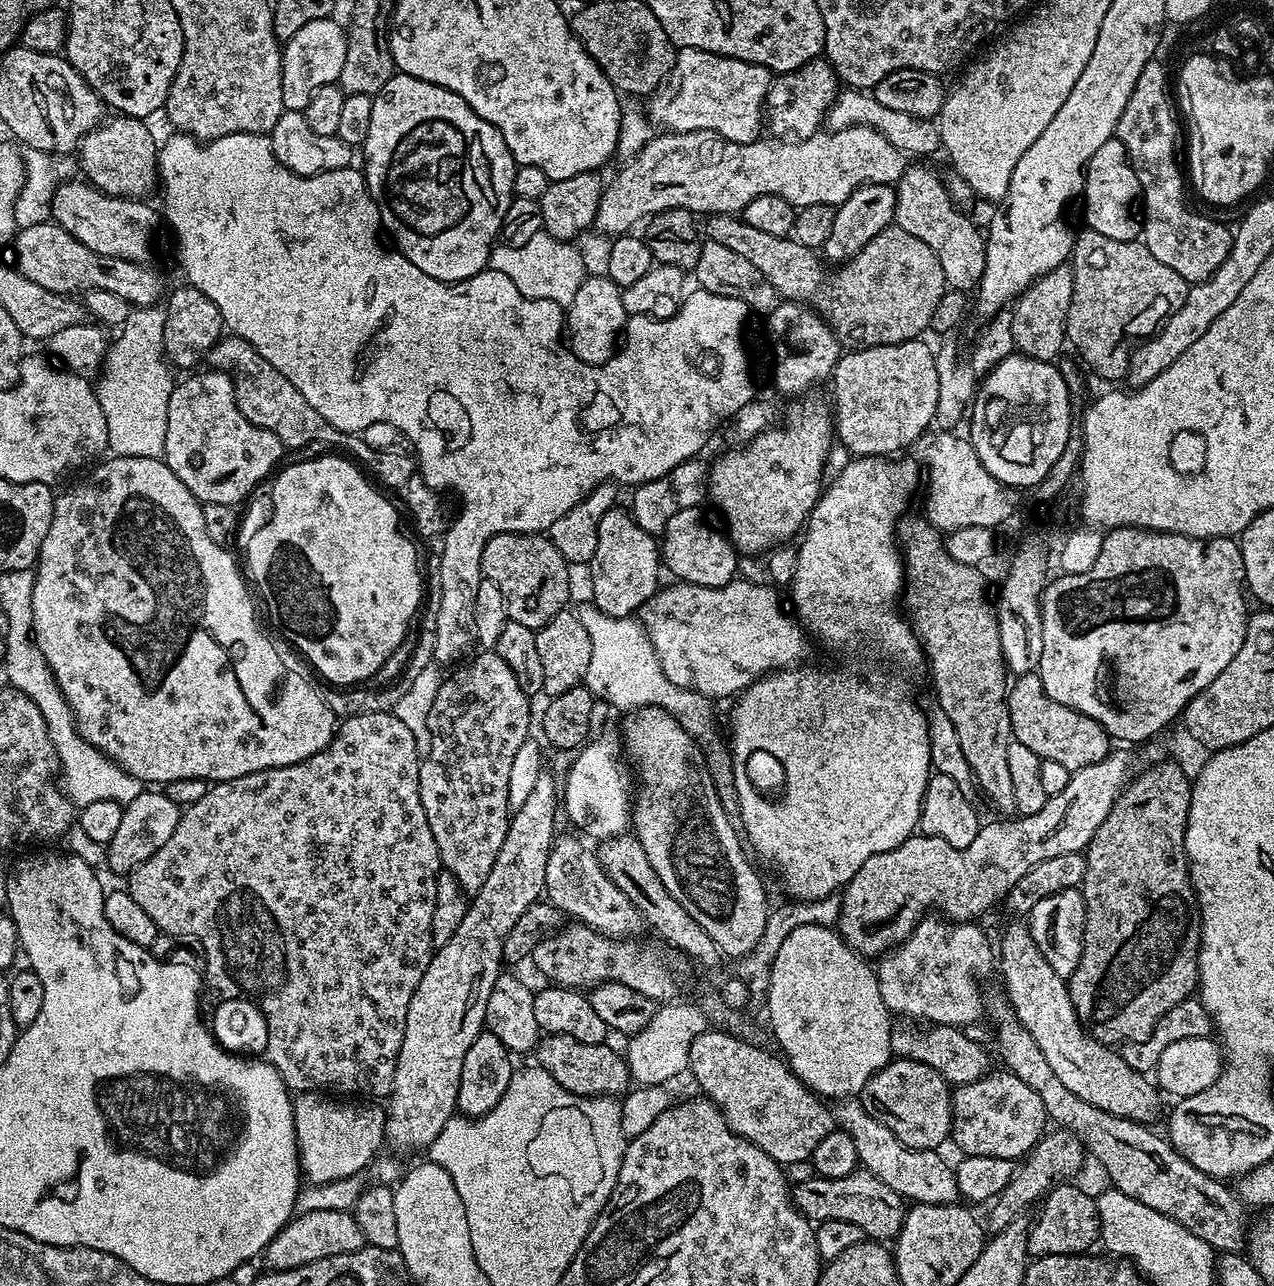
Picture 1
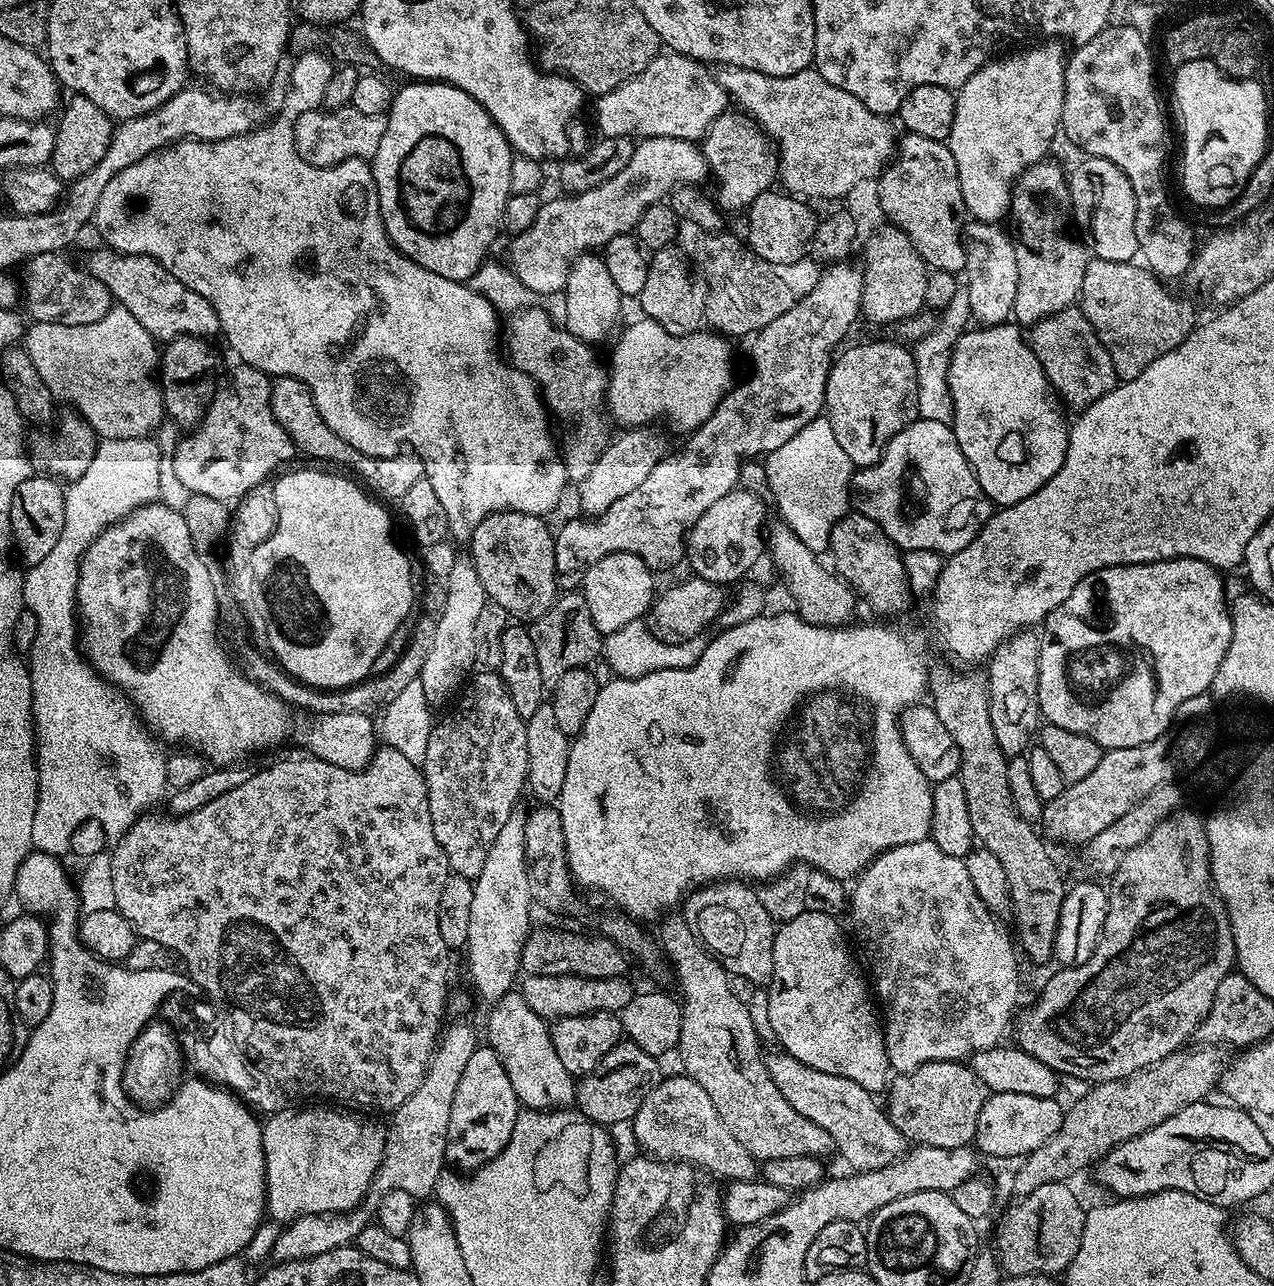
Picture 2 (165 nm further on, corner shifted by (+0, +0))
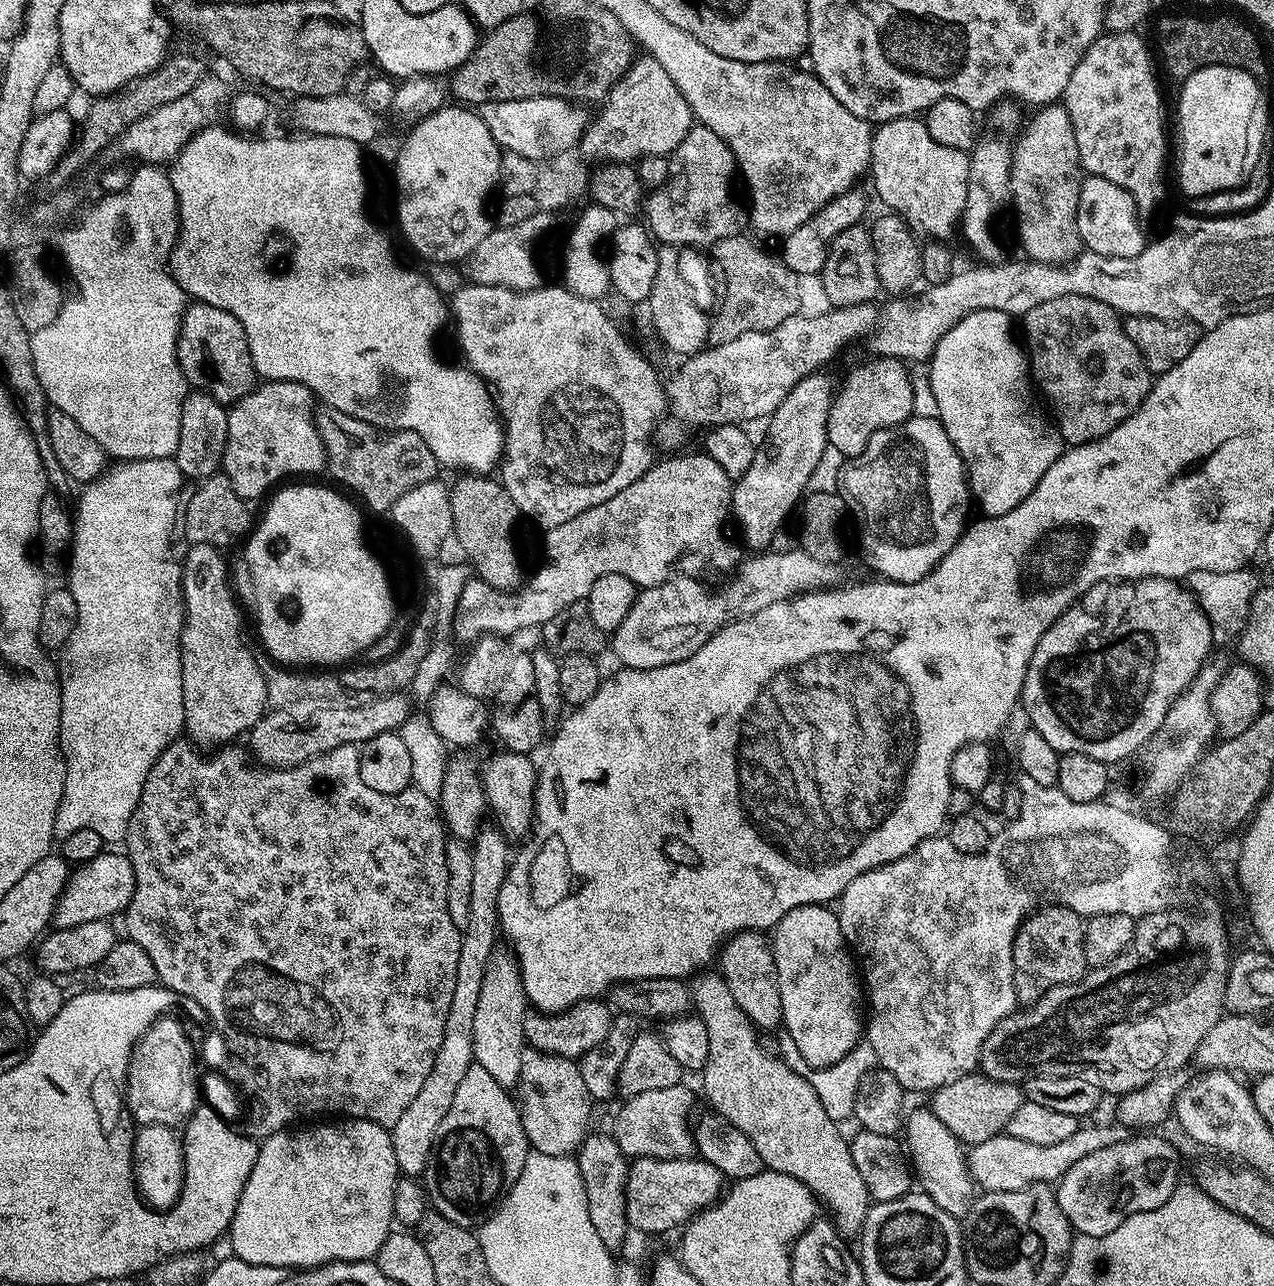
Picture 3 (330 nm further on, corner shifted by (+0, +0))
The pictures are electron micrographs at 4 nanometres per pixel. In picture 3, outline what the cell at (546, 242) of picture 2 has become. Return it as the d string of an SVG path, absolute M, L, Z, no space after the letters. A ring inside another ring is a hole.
M537 209L531 218L518 222L515 226L496 226L481 242L474 246L463 261L463 275L471 282L482 285L502 285L525 292L543 285L544 280L533 252L538 242L553 228L555 215L548 210Z

